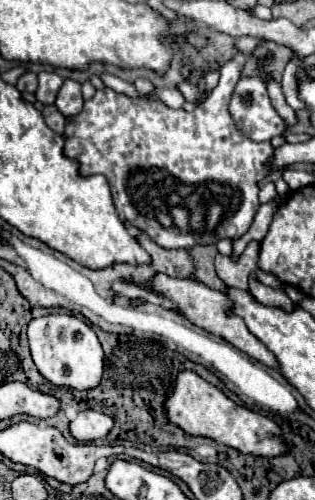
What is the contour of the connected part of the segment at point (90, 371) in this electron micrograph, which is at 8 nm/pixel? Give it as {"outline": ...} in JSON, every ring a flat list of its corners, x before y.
{"outline":[[69,313,43,315,29,323,27,335,39,373,53,385,65,385,79,391,99,385,103,373,103,349,95,331,87,323]]}

